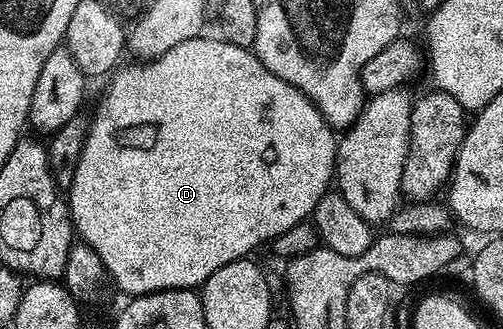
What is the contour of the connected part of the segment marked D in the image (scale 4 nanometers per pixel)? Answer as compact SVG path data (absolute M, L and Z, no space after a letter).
M220 37L205 38L188 39L175 45L175 49L167 49L167 53L158 59L133 65L137 67L122 66L112 72L108 80L110 83L105 87L105 96L98 101L97 112L89 119L83 153L67 188L67 202L74 228L83 242L102 259L110 280L116 285L118 283L129 297L150 295L156 291L200 288L207 277L215 273L215 269L223 269L223 265L231 261L252 256L252 251L260 243L268 244L287 233L287 229L306 222L335 179L339 139L316 105L299 89L295 89L295 85L283 81L283 77L275 77L275 73L264 67L250 48L231 45Z

